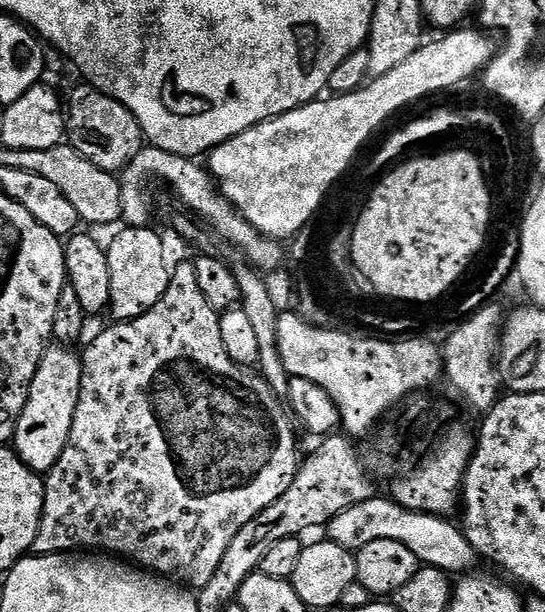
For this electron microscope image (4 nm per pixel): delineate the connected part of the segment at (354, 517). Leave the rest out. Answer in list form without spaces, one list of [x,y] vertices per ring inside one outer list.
[[[373,497],[338,513],[326,525],[327,538],[342,545],[342,549],[353,553],[361,551],[374,541],[402,541],[406,549],[414,553],[425,567],[441,567],[446,572],[468,573],[478,562],[476,550],[464,536],[459,526],[452,524],[451,518],[442,515],[427,515],[421,511],[411,511],[398,505],[390,497]]]

